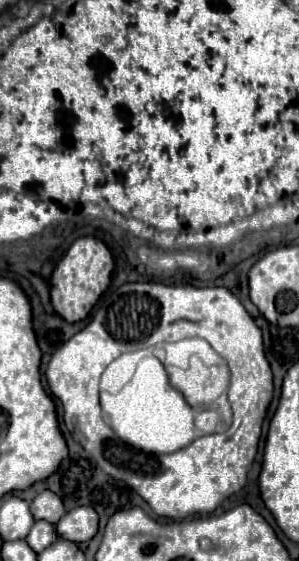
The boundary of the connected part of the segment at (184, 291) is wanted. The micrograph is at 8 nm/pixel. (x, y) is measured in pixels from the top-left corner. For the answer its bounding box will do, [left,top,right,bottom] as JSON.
[45,281,273,520]

